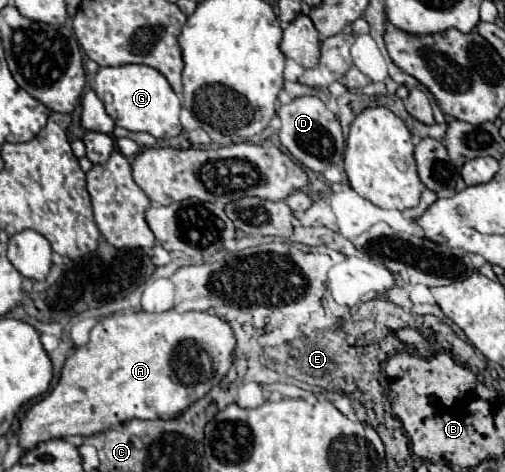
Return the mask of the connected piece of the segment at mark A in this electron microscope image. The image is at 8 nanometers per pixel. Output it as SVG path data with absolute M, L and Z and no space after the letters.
M130 309L124 313L108 315L92 327L88 343L76 347L74 355L66 359L62 377L58 379L50 395L46 395L26 411L18 433L20 445L24 449L34 449L38 443L54 437L88 437L134 417L172 419L192 403L202 399L214 387L214 383L218 385L224 379L234 361L234 349L236 339L230 325L222 317L210 315L208 311L180 313L176 309L168 309L164 313L146 313Z

